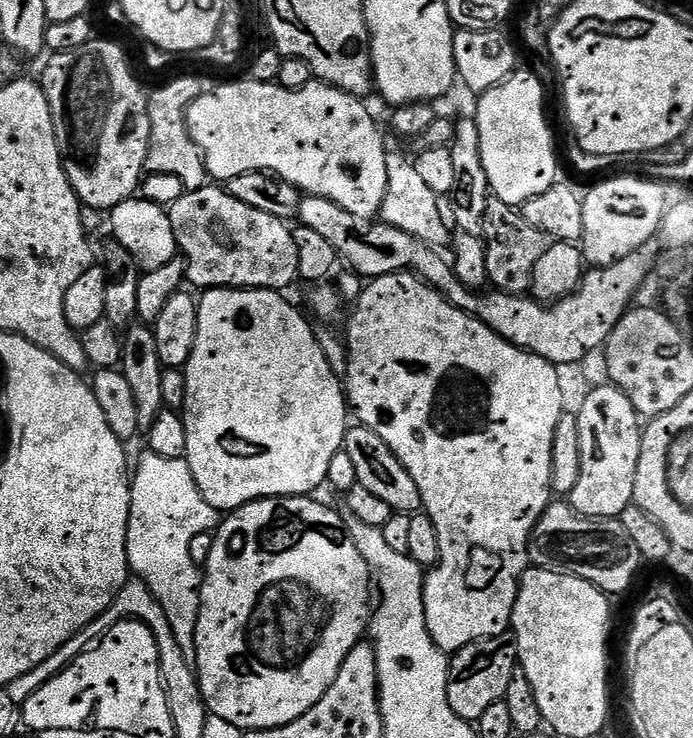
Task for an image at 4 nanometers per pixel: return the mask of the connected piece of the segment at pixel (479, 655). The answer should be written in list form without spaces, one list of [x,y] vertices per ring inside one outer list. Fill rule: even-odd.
[[[511,634],[487,636],[485,640],[475,640],[470,646],[462,646],[462,650],[451,653],[448,665],[450,710],[454,710],[454,714],[458,714],[458,718],[463,720],[480,720],[488,707],[503,700],[506,686],[510,686],[510,678],[516,667],[516,638]]]

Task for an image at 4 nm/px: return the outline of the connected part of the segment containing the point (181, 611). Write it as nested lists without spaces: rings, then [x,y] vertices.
[[[145,451],[140,465],[135,465],[131,482],[132,509],[126,538],[129,569],[139,583],[148,587],[148,593],[166,614],[186,662],[195,665],[202,568],[194,562],[192,543],[217,527],[218,510],[206,502],[184,458],[162,458]]]

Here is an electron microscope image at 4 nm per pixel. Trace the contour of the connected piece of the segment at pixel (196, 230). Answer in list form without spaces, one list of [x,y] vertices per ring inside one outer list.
[[[205,186],[197,192],[185,191],[184,197],[170,208],[172,224],[176,228],[178,244],[185,260],[187,281],[200,287],[234,287],[241,290],[285,290],[297,283],[300,275],[300,246],[293,229],[277,216],[254,210],[238,198],[231,196],[223,187]]]

